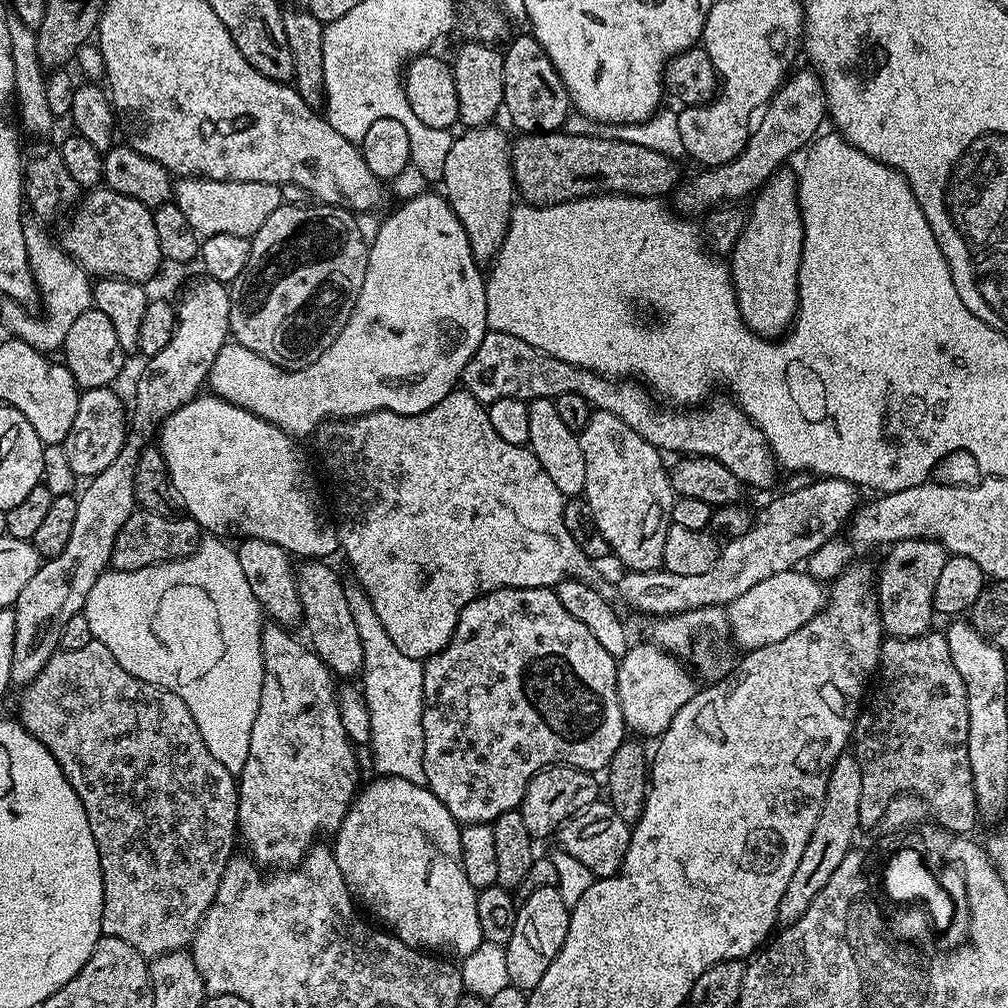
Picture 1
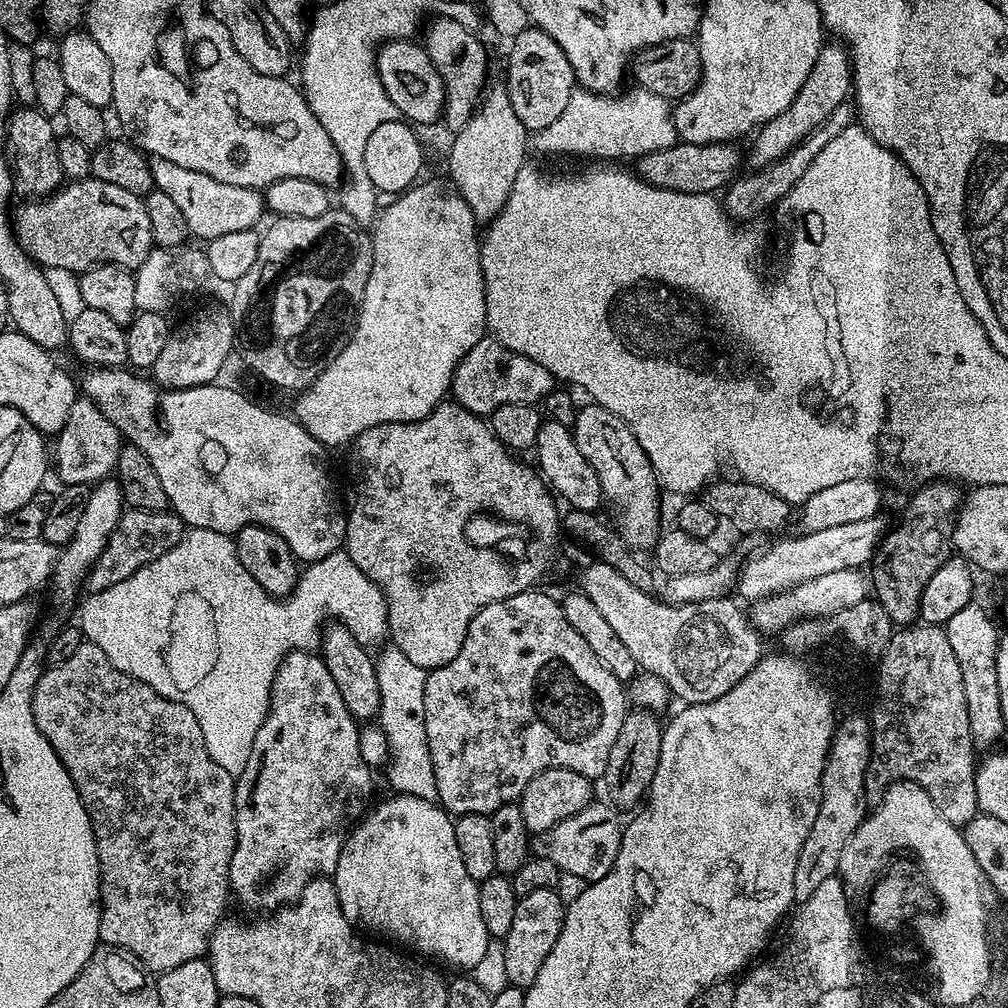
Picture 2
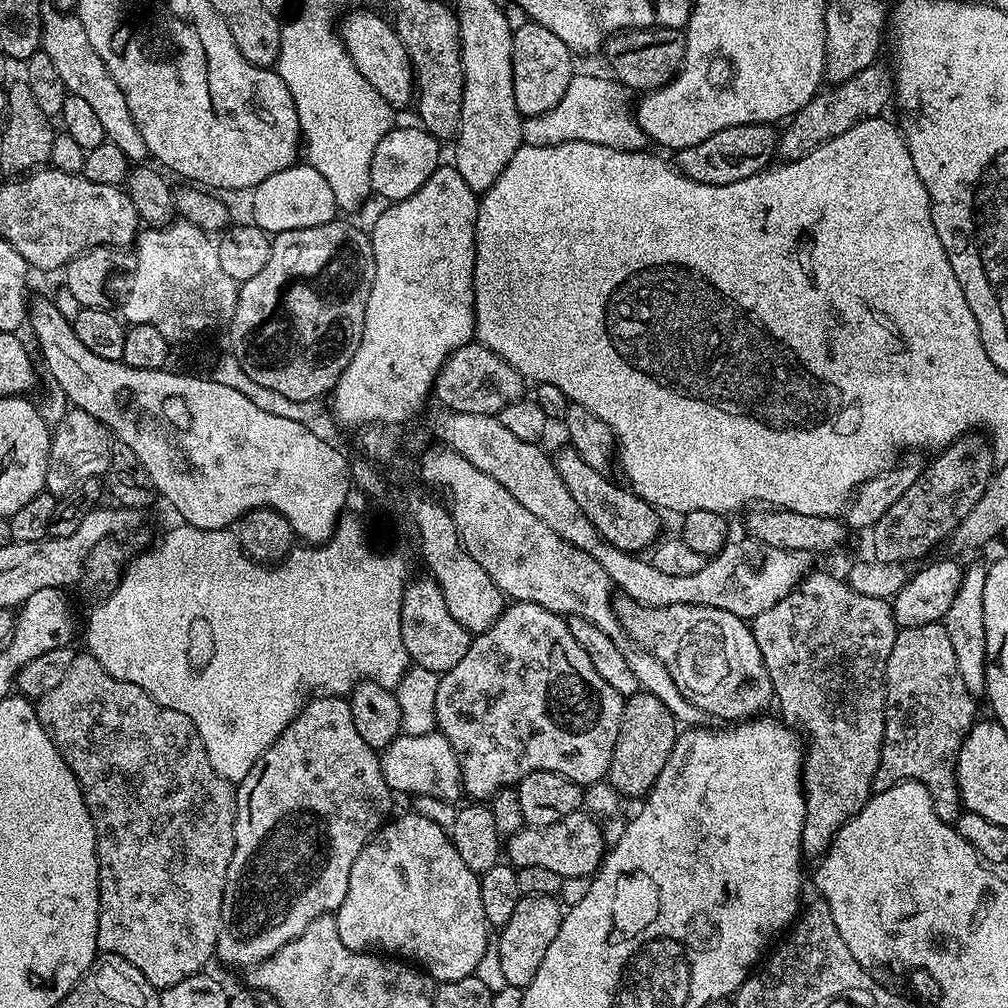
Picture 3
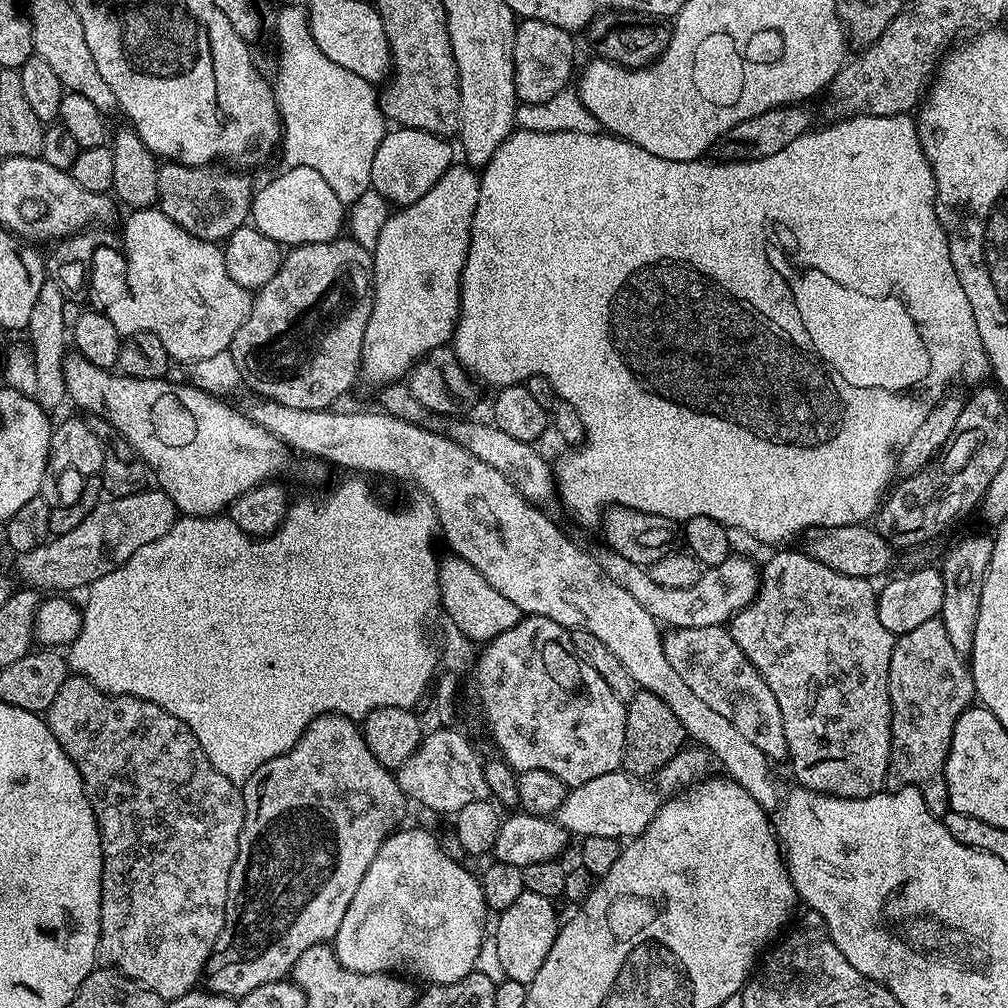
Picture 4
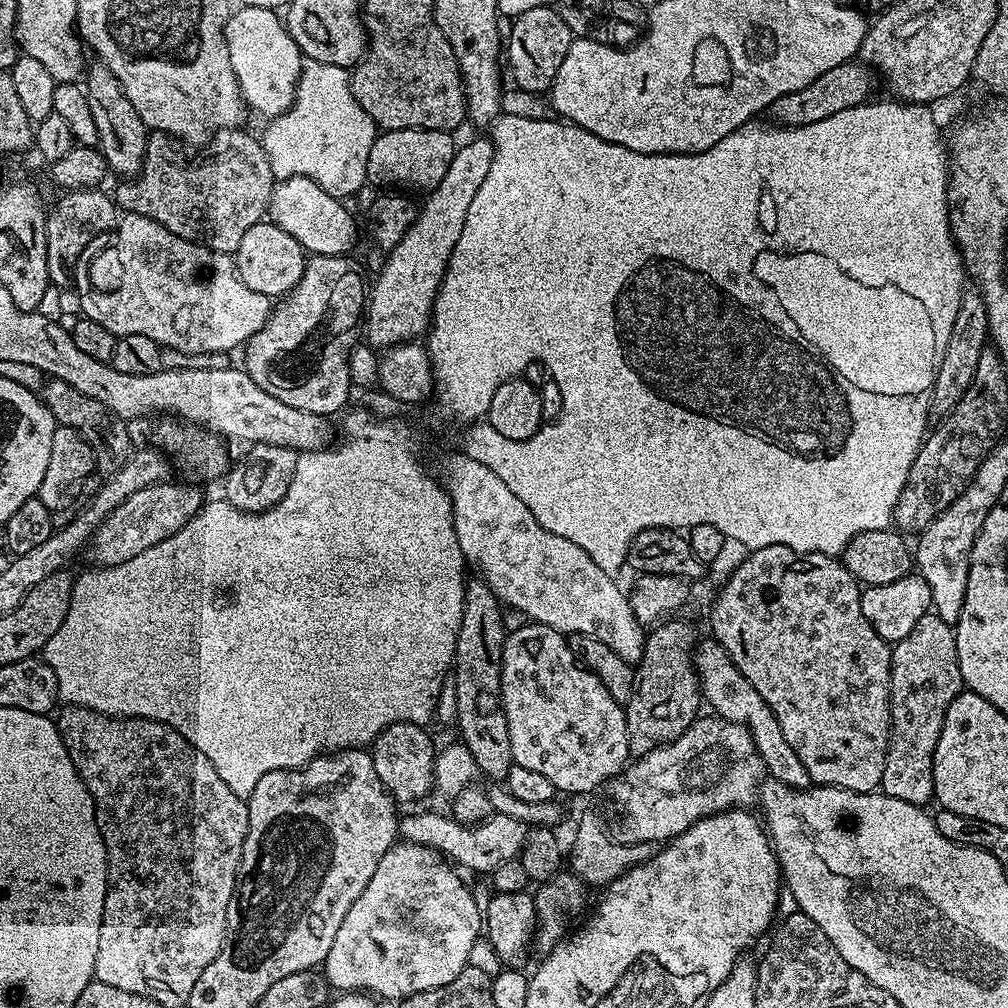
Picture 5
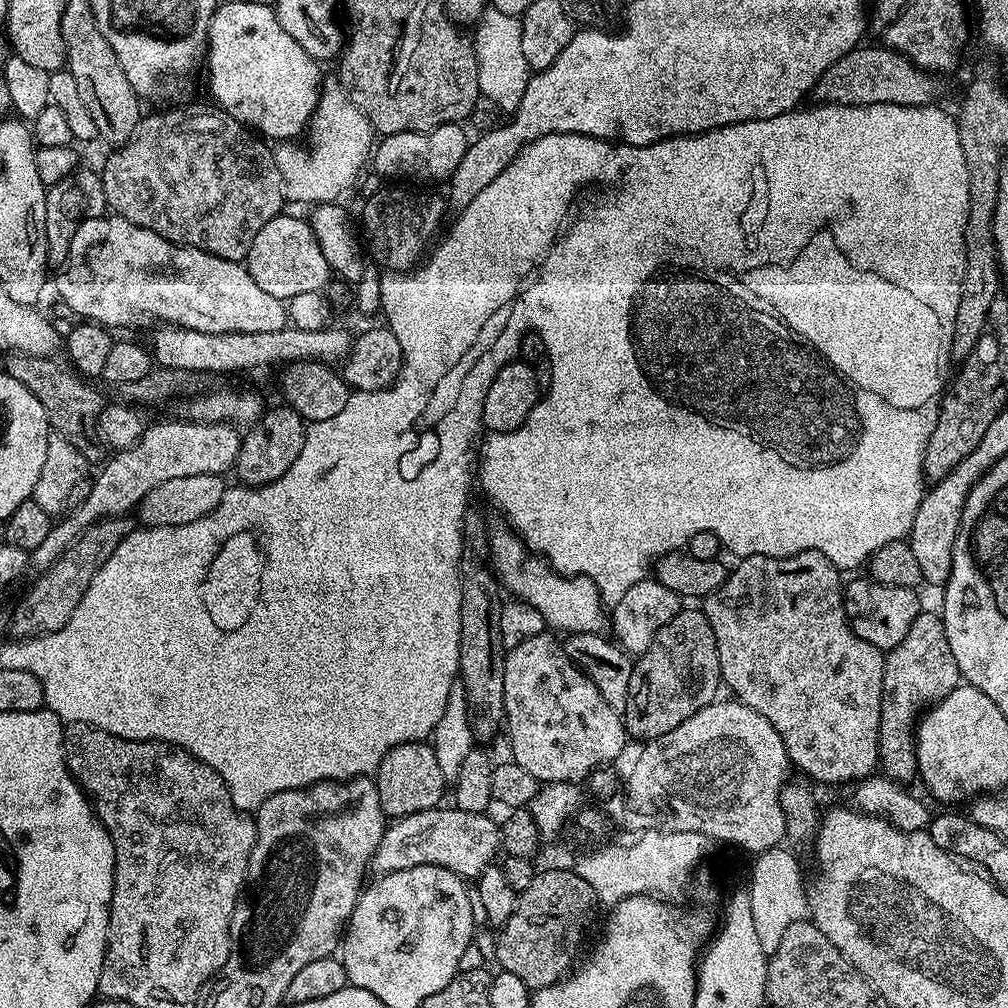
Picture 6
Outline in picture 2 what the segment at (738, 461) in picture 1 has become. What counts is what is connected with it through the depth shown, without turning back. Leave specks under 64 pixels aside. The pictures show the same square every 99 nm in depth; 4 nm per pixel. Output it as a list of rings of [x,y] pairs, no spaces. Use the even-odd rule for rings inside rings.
[[[485,338],[476,343],[474,350],[470,350],[466,358],[458,362],[454,370],[450,396],[455,403],[461,404],[475,416],[487,417],[506,402],[539,405],[557,384],[556,377],[550,374],[550,370],[546,370],[546,366],[510,350],[501,340]]]

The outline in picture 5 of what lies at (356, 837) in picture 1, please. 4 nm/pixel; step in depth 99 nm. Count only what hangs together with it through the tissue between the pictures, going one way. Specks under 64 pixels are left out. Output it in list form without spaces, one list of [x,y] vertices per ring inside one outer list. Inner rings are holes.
[[[407,842],[393,844],[390,850],[386,850],[386,854],[382,854],[382,862],[378,862],[378,870],[374,870],[370,882],[366,882],[366,890],[362,890],[362,894],[358,894],[358,898],[354,898],[354,906],[350,906],[350,910],[346,910],[346,918],[342,918],[342,926],[338,926],[334,946],[330,946],[330,954],[326,954],[322,965],[323,974],[329,985],[333,989],[340,988],[336,990],[344,994],[371,994],[376,998],[385,996],[388,1000],[399,1002],[405,1000],[407,996],[413,996],[426,990],[434,990],[438,986],[446,986],[446,982],[454,982],[454,978],[458,978],[458,974],[462,974],[462,970],[469,967],[468,959],[471,947],[482,936],[482,908],[481,905],[476,905],[476,900],[472,895],[474,895],[473,889],[462,884],[453,865],[439,852],[421,844]]]

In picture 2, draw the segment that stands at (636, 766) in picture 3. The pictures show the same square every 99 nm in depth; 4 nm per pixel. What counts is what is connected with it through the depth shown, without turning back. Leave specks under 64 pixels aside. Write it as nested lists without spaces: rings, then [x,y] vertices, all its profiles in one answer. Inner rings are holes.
[[[633,707],[625,715],[622,730],[618,730],[614,746],[610,746],[610,762],[606,762],[606,770],[602,777],[604,792],[608,795],[605,796],[607,803],[613,808],[635,809],[647,797],[648,788],[652,785],[652,779],[658,770],[658,758],[662,750],[664,729],[660,719],[657,713],[649,712],[646,708]]]

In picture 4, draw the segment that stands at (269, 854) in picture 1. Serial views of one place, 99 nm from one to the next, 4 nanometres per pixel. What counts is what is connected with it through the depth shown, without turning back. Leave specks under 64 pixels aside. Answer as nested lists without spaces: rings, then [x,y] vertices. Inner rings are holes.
[[[326,712],[323,716],[314,718],[314,722],[310,722],[308,729],[302,733],[290,751],[278,758],[270,758],[270,762],[258,766],[258,770],[250,774],[250,778],[242,785],[242,791],[244,825],[238,842],[238,858],[230,870],[230,882],[226,894],[226,918],[222,926],[222,934],[210,954],[202,977],[207,991],[233,998],[250,994],[250,990],[258,990],[258,986],[266,986],[266,982],[285,979],[298,962],[298,958],[306,954],[306,950],[310,950],[310,946],[335,941],[338,926],[342,926],[342,918],[346,915],[346,906],[350,906],[350,898],[354,898],[354,894],[358,891],[358,882],[362,882],[362,874],[370,870],[370,862],[374,862],[374,854],[378,854],[384,839],[405,823],[404,811],[410,808],[410,801],[398,786],[395,775],[384,768],[382,762],[374,758],[374,754],[370,754],[370,746],[366,746],[363,731],[358,727],[357,721],[340,716],[337,712]]]

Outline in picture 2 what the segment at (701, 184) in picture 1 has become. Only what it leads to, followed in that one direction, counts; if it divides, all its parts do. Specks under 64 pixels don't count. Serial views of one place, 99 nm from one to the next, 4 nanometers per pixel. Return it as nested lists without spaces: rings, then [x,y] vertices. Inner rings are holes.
[[[825,43],[821,47],[810,74],[806,74],[806,82],[802,82],[798,94],[794,94],[790,106],[786,106],[773,120],[766,120],[759,125],[755,133],[756,141],[752,144],[752,153],[749,156],[747,153],[746,156],[747,163],[749,160],[753,169],[764,168],[781,160],[795,144],[800,144],[802,138],[806,138],[815,128],[822,126],[822,122],[826,122],[826,118],[830,118],[830,114],[834,114],[834,110],[838,110],[838,106],[849,99],[852,62],[849,53],[842,50],[839,43],[831,43]]]

